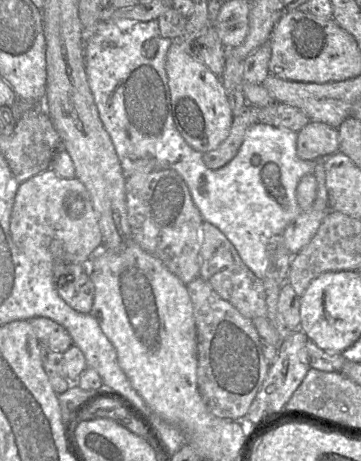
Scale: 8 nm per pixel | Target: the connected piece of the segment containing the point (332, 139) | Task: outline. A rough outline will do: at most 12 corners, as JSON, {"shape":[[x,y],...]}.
{"shape":[[311,121],[297,132],[302,160],[325,160],[339,148],[338,129]]}

